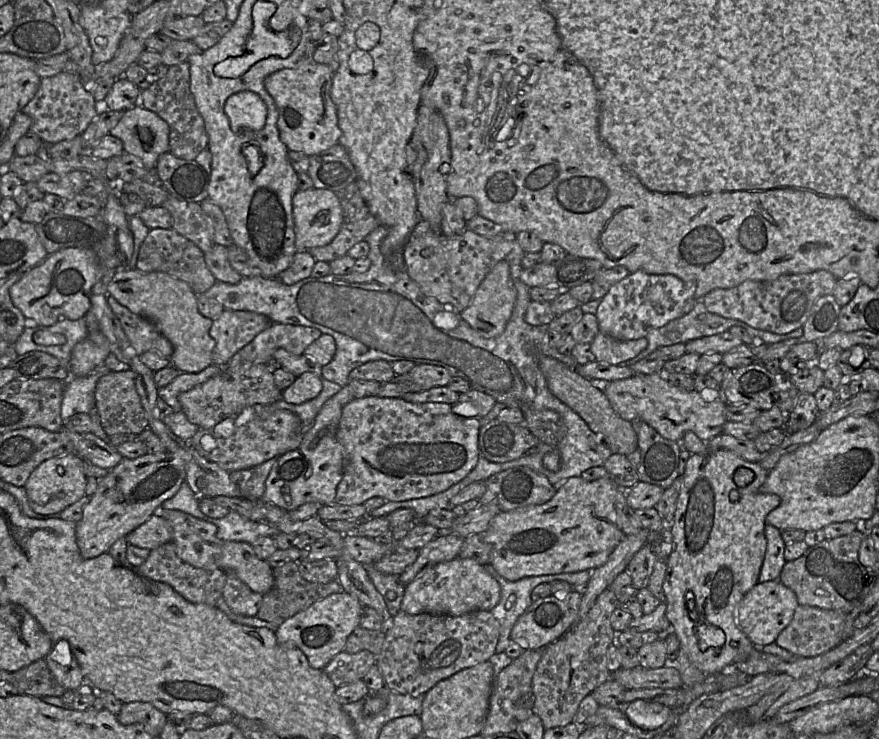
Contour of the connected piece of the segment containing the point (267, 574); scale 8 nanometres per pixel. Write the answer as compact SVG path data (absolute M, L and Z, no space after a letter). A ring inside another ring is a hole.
M160 509L157 514L166 519L173 531L172 542L178 557L185 563L207 571L231 572L253 592L265 595L274 585L273 570L265 560L259 559L246 542L223 541L217 537L217 527L179 510Z

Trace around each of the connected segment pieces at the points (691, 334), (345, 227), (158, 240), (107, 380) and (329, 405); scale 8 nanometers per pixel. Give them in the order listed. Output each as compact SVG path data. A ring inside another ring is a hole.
M697 301L694 308L684 316L677 318L675 320L672 320L668 322L665 326L655 329L651 331L645 338L648 340L647 347L641 351L636 357L630 359L630 367L634 363L640 361L641 359L645 358L646 356L650 355L652 352L657 350L660 347L663 346L671 346L674 344L680 344L680 343L687 343L688 341L712 336L716 334L720 334L723 332L727 332L729 328L733 326L739 326L743 329L745 329L750 335L755 337L760 337L763 342L767 345L771 345L786 339L795 338L795 339L801 339L803 337L803 328L798 328L790 333L787 334L774 334L768 331L755 329L748 324L736 320L736 319L730 319L730 318L724 318L720 315L710 313L705 305L702 303L702 301Z
M356 182L337 195L342 207L342 225L332 242L310 250L316 261L330 263L347 255L355 244L365 240L380 225L362 198Z
M153 228L142 242L135 269L143 272L164 272L186 282L196 295L202 295L216 282L204 259L204 253L174 229Z
M129 368L124 371L110 371L97 381L95 391L95 413L108 436L123 433L139 435L148 428L136 389L136 374Z
M348 385L325 402L312 425L306 430L300 446L281 455L265 480L265 491L259 499L285 511L308 502L335 504L337 486L343 477L343 447L336 438L343 407L354 399Z

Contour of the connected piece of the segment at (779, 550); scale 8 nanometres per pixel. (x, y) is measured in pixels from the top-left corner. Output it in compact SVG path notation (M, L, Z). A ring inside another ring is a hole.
M765 524L764 532L767 546L758 578L760 583L778 580L786 563L784 558L786 544L782 539L781 531L772 525Z

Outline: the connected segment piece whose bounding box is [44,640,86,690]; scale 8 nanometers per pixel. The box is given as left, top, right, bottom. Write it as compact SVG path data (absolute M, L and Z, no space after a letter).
M59 640L53 643L44 660L53 677L66 690L75 690L86 682L67 641Z

